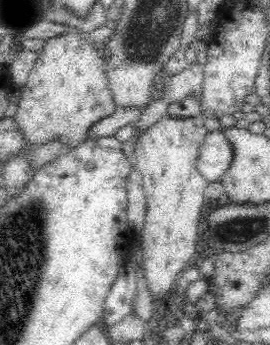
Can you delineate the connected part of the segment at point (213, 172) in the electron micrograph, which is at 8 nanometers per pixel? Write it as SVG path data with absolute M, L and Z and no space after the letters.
M221 130L208 132L199 147L196 163L199 173L208 181L220 181L224 171L229 169L231 163L231 145Z

